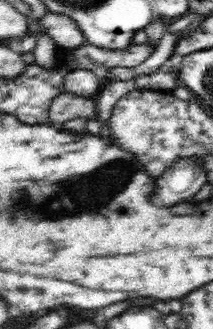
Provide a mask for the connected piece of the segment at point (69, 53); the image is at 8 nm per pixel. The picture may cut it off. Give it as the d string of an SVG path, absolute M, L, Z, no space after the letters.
M83 43L75 49L63 49L57 47L57 63L65 63L67 67L75 69L89 69L97 73L105 83L109 81L111 69L127 69L127 67L137 67L141 65L157 47L151 45L129 45L127 49L121 51L111 51L103 47L95 47L91 43Z

